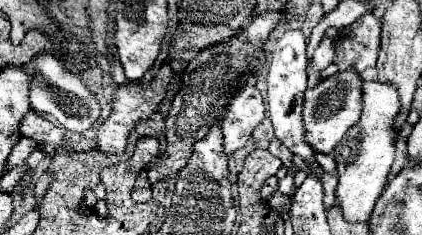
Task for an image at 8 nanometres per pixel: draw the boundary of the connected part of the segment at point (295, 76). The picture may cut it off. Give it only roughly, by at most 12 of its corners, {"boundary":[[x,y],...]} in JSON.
{"boundary":[[286,31],[268,69],[276,137],[308,167],[302,101],[306,39]]}

